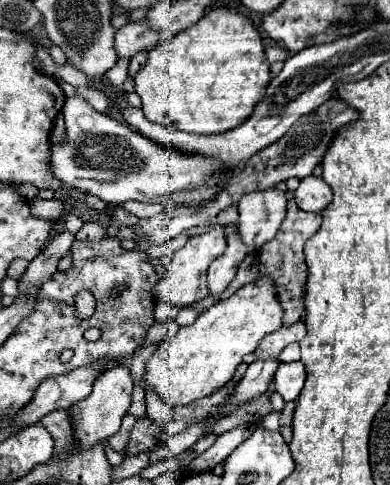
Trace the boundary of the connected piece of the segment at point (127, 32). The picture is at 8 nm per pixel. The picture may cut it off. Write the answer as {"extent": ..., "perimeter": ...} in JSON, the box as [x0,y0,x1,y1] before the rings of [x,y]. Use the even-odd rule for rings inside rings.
{"extent":[114,21,158,59],"perimeter":[[[144,21],[128,23],[116,31],[114,49],[120,59],[132,59],[138,51],[150,51],[158,43],[158,33],[148,29]]]}

